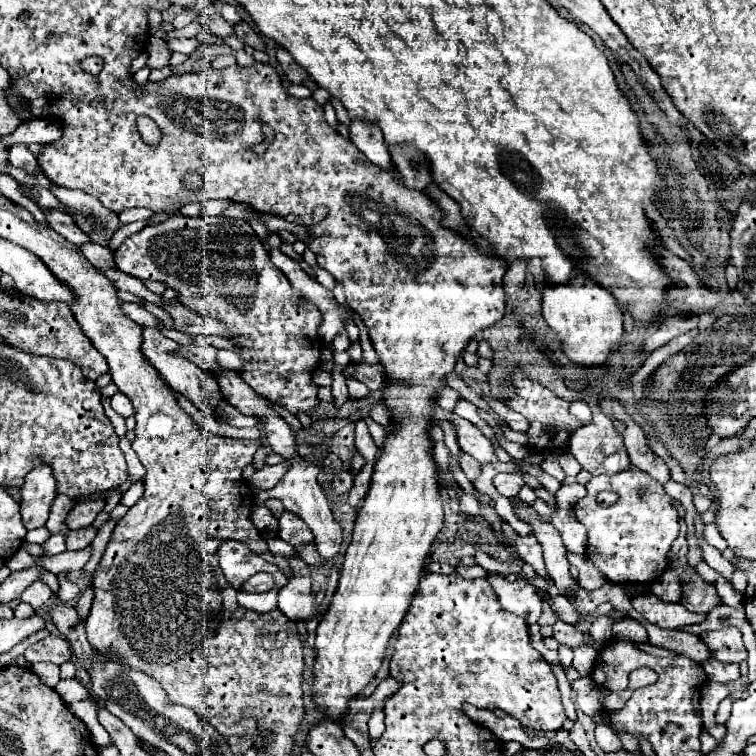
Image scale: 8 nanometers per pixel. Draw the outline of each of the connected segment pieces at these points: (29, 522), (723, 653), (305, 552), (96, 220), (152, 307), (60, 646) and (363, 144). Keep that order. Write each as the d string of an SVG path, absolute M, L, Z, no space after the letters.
M38 466L32 472L28 472L20 494L20 514L24 528L34 530L44 526L48 520L52 500L56 498L56 482L50 466Z
M734 626L720 628L714 632L704 632L700 638L710 648L712 658L722 664L730 664L730 662L742 664L748 658L746 646L742 642L742 632Z
M308 544L308 546L300 548L300 550L298 550L298 554L300 554L300 558L302 558L308 566L323 566L323 561L316 550L315 544Z
M52 184L50 192L56 196L56 200L66 208L66 214L70 214L76 222L76 226L90 238L90 242L108 246L114 232L122 226L118 220L118 214L102 206L102 202L82 190L70 190Z
M144 302L142 306L144 306L148 312L152 312L156 318L160 318L168 328L172 328L172 318L170 318L170 316L160 308L160 306L156 306L156 304L152 304L152 302Z
M48 636L48 638L32 644L24 652L24 658L30 664L34 664L34 662L52 662L52 664L60 666L60 664L70 660L70 646L60 636Z
M364 118L352 120L350 140L356 144L356 148L360 152L364 152L364 156L370 162L374 162L386 170L394 168L392 158L386 148L386 142L384 142L384 136L382 136L382 130L378 130L378 126L374 126L372 122L366 122Z

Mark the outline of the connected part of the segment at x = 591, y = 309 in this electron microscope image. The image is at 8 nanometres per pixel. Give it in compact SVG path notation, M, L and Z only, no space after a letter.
M574 270L566 284L546 284L542 294L542 316L548 326L564 340L566 356L580 366L598 366L608 360L622 336L622 306L608 290L594 282L586 272Z

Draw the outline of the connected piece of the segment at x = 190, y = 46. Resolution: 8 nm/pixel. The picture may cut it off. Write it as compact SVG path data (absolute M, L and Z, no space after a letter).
M180 38L180 40L170 40L168 42L168 46L170 46L170 50L172 52L180 52L180 54L192 54L192 52L196 52L196 48L198 48L198 40L196 38Z

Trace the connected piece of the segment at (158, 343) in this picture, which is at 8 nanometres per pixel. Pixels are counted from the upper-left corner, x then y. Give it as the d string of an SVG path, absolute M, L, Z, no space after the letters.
M148 326L142 328L142 348L140 348L142 356L158 370L158 374L164 378L164 382L172 390L176 390L184 398L188 398L198 410L202 410L206 414L212 412L222 402L222 396L218 394L218 384L214 382L214 376L204 372L198 364L194 364L194 362L190 362L186 358L180 358L176 354L176 348L178 348L178 344L174 340L170 340L170 338L164 338L158 332L158 328L148 328Z

